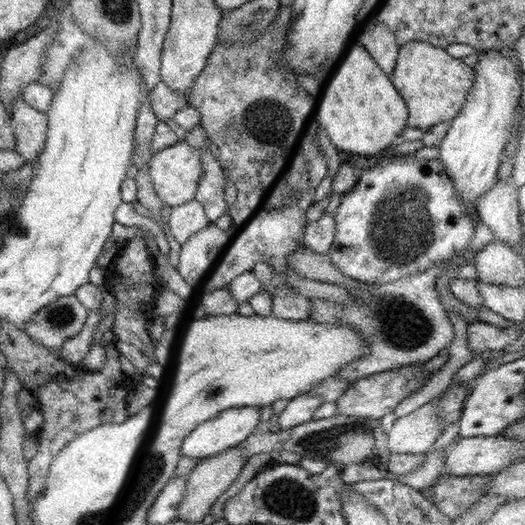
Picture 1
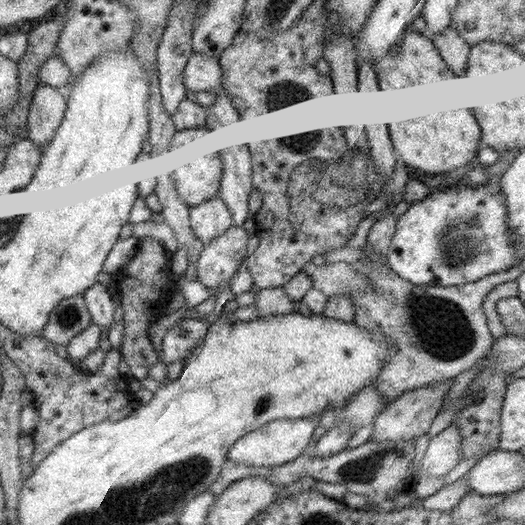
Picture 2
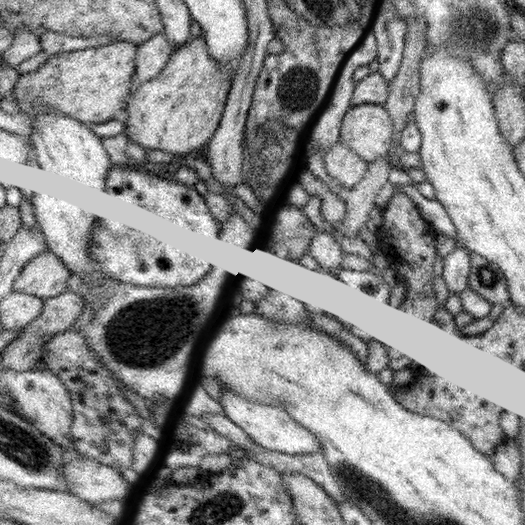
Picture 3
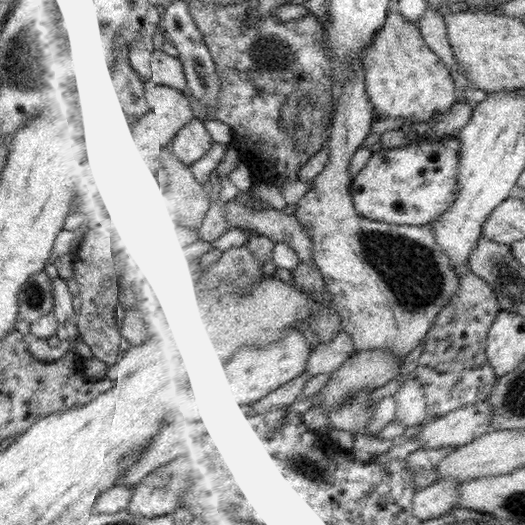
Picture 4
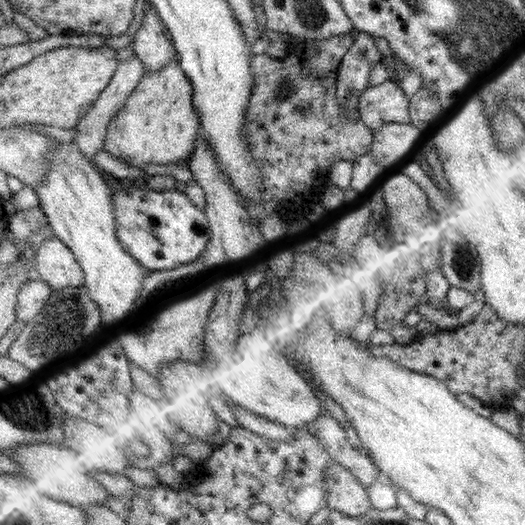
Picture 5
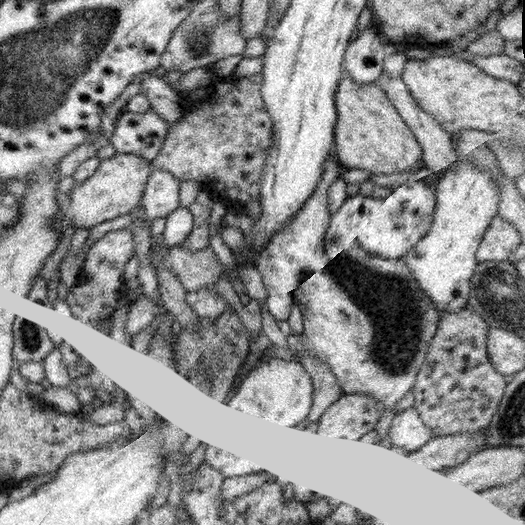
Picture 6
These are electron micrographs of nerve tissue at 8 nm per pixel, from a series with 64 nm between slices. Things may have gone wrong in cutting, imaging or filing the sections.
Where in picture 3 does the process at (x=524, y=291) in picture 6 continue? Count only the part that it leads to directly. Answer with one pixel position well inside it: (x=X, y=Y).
(x=58, y=315)

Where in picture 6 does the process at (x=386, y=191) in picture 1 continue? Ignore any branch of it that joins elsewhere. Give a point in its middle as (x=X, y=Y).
(x=391, y=215)

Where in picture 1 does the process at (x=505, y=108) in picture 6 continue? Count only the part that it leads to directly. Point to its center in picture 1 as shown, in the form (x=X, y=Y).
(x=432, y=85)

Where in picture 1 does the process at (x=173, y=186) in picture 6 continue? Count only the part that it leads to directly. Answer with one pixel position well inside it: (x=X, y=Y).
(x=187, y=218)

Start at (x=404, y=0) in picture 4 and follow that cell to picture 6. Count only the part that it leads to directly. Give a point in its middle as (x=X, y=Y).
(x=364, y=60)

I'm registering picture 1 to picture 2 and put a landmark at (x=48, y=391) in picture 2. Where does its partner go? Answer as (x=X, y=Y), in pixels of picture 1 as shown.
(x=47, y=389)

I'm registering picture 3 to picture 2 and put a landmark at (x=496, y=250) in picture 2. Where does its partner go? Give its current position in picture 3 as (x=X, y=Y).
(x=92, y=244)

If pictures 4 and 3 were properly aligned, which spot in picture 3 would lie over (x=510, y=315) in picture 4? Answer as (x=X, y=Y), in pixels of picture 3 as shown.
(x=39, y=372)

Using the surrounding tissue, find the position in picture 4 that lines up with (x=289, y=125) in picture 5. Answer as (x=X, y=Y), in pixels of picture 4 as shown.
(x=267, y=88)

